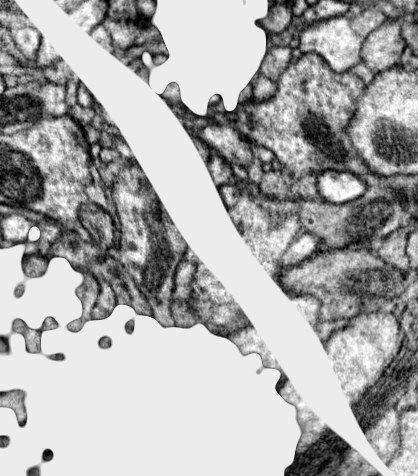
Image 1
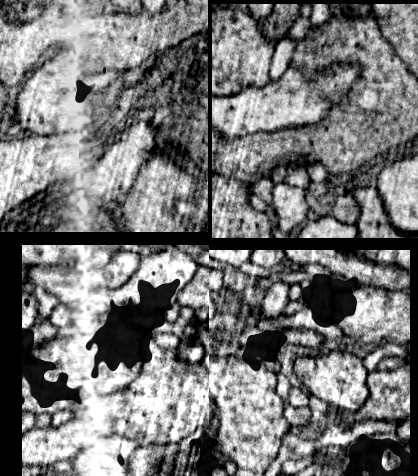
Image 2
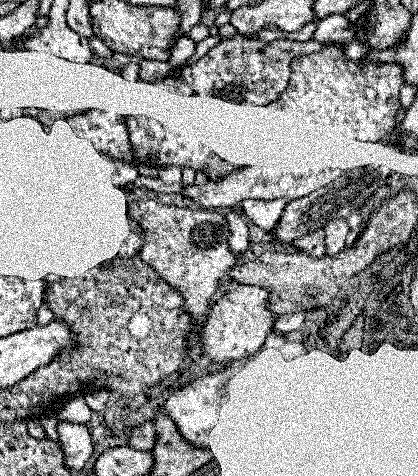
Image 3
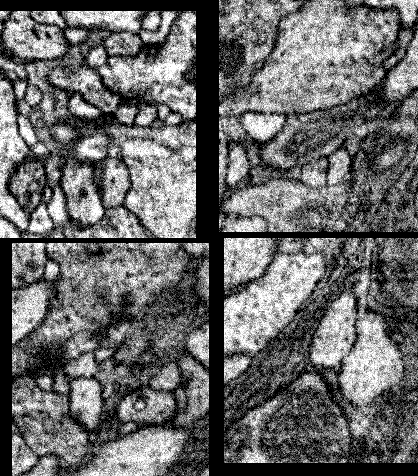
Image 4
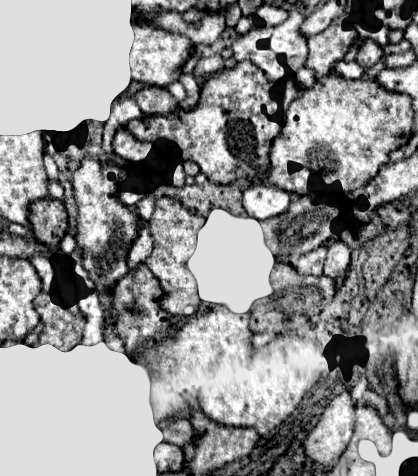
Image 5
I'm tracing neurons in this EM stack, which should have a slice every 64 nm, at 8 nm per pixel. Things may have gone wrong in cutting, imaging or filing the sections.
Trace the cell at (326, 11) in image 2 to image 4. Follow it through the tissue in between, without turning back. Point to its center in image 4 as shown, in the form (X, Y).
(58, 210)

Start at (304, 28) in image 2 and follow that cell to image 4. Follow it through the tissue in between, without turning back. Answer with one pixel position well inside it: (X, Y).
(41, 224)

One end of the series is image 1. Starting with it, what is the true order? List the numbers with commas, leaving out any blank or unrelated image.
1, 5, 4, 3, 2

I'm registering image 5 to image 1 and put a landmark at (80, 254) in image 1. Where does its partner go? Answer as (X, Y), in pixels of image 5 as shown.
(20, 246)

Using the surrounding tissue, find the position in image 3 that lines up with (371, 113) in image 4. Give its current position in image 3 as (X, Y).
(372, 185)

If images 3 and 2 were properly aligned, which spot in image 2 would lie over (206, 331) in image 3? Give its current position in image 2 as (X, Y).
(8, 105)

